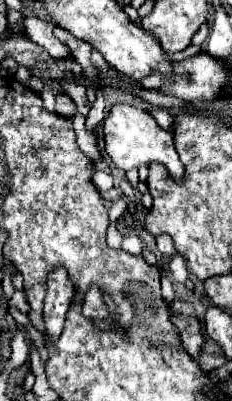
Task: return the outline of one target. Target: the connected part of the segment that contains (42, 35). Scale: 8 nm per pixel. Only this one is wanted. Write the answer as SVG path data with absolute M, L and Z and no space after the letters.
M25 18L23 26L25 26L27 38L33 40L35 44L39 44L41 48L45 48L49 52L49 56L53 56L55 60L67 60L67 58L71 58L71 54L65 48L65 44L61 44L53 36L53 24L49 24L45 20L39 20L39 18Z

